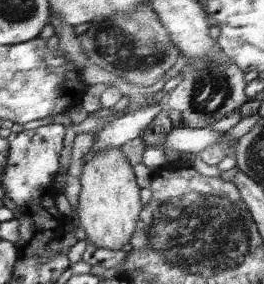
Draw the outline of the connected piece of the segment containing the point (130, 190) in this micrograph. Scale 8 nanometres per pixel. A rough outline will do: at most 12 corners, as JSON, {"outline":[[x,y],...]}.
{"outline":[[122,147],[82,165],[74,218],[87,243],[121,250],[141,189]]}

